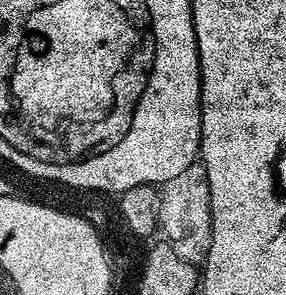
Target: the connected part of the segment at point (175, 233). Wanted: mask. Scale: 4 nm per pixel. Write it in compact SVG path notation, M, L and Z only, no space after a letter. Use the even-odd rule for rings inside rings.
M196 162L162 183L160 189L159 228L166 243L177 256L196 266L204 265L211 250L213 221L211 220L211 192L204 163Z

